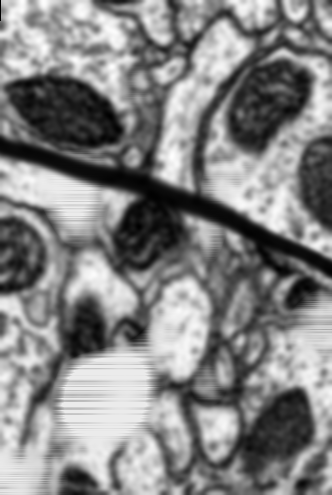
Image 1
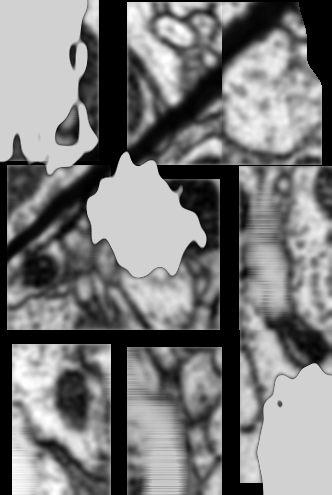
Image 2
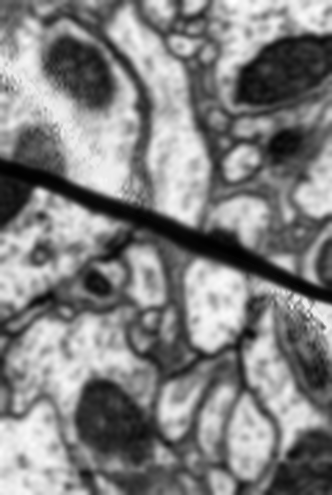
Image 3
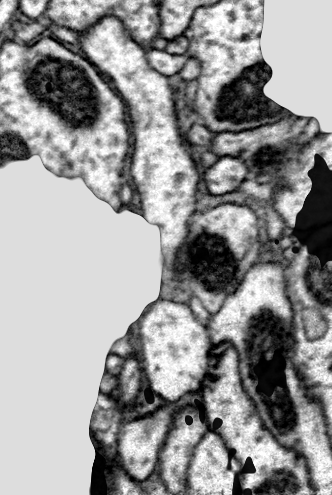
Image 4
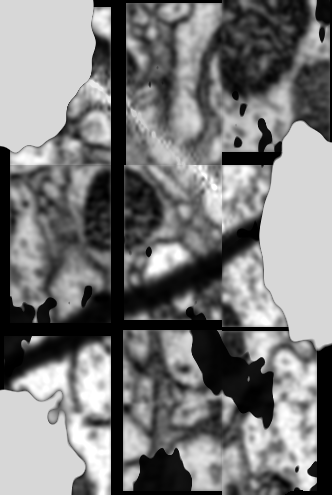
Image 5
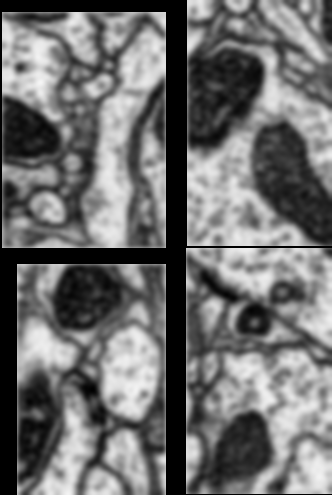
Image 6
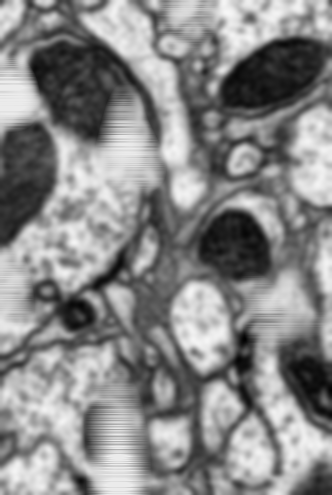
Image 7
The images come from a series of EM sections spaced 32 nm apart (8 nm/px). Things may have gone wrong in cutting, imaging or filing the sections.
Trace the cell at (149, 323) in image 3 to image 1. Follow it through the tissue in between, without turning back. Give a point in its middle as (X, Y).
(238, 344)

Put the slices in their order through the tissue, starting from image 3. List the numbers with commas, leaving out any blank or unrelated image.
3, 4, 1, 6, 7, 5, 2

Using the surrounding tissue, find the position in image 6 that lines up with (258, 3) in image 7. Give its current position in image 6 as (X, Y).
(10, 56)

